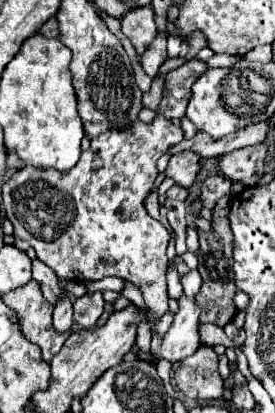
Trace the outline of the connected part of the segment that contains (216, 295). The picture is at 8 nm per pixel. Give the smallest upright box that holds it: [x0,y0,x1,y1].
[195,196,237,326]

